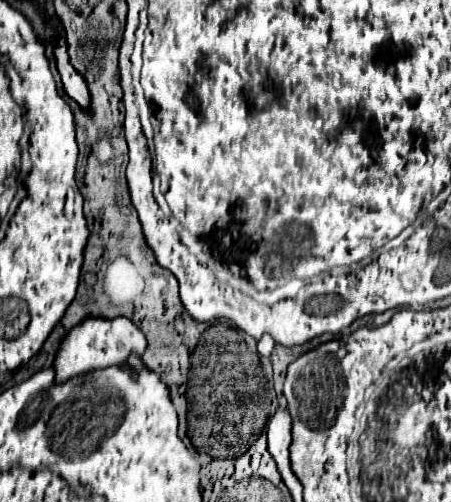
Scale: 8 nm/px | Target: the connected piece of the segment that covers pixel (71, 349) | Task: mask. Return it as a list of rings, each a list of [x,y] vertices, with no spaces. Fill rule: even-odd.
[[[88,318],[80,326],[72,328],[70,336],[64,338],[62,348],[54,360],[56,382],[64,382],[72,376],[80,376],[80,374],[92,372],[96,368],[124,364],[132,352],[142,356],[144,350],[146,350],[146,338],[140,332],[140,328],[134,322],[130,322],[128,318],[114,318],[114,320]]]

